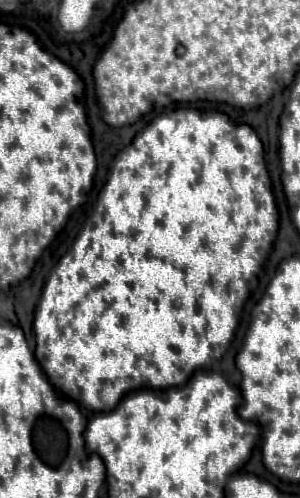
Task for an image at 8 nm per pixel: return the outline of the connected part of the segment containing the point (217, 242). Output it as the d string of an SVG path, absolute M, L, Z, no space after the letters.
M182 107L182 109L174 109L174 111L170 111L170 113L158 115L158 117L156 117L154 121L150 121L140 133L136 133L136 135L132 137L132 141L122 149L120 157L118 157L116 163L114 163L114 171L110 173L106 185L102 187L102 191L100 191L100 195L98 195L98 205L96 205L94 215L90 217L90 225L88 225L88 227L84 229L84 233L76 239L74 247L72 247L72 249L60 259L60 263L52 269L52 273L50 273L46 285L44 285L42 297L40 297L38 307L36 307L36 313L34 313L36 359L38 359L40 367L42 367L44 373L48 375L50 383L52 383L66 399L70 399L70 401L74 401L74 403L78 403L78 405L82 405L84 409L90 409L90 411L112 411L112 409L118 405L118 401L120 401L126 393L136 391L134 387L142 387L142 389L166 389L166 387L184 385L196 371L202 371L202 367L204 367L204 369L210 369L212 363L218 361L218 359L224 355L224 351L226 351L226 347L228 347L228 343L230 343L230 339L232 339L232 333L234 333L234 329L236 329L236 325L238 325L238 311L242 309L242 305L244 305L244 301L246 301L246 297L248 297L248 293L250 293L250 281L252 281L252 277L254 277L254 275L258 273L260 267L262 267L264 259L266 259L266 255L268 255L268 249L270 249L270 245L272 245L272 241L274 241L274 237L276 237L276 231L278 231L278 211L276 211L274 195L272 195L272 189L270 189L270 177L268 177L268 171L266 171L266 163L264 163L264 149L262 149L262 143L260 143L258 135L254 133L254 129L250 129L248 125L232 125L232 123L228 121L226 115L216 113L216 111L204 113L204 111L198 111L198 109L186 109L186 107Z

